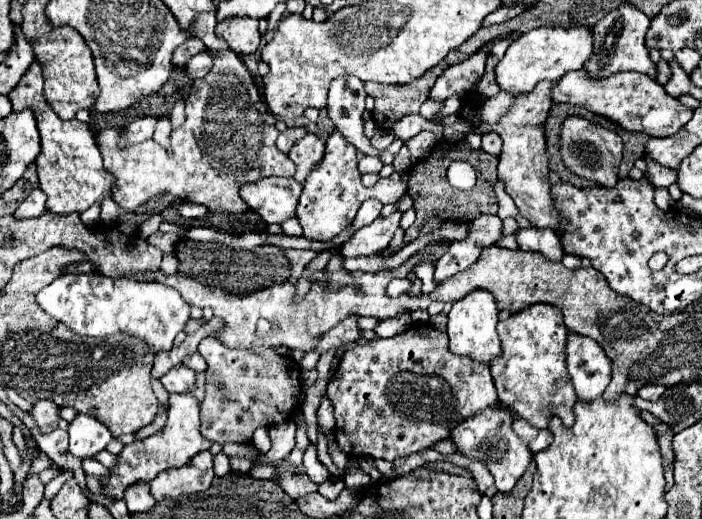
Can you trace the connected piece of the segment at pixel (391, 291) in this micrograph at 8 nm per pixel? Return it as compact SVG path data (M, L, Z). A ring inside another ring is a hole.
M391 281L387 287L387 295L391 299L397 299L397 297L405 295L409 291L409 287L411 287L411 281Z

